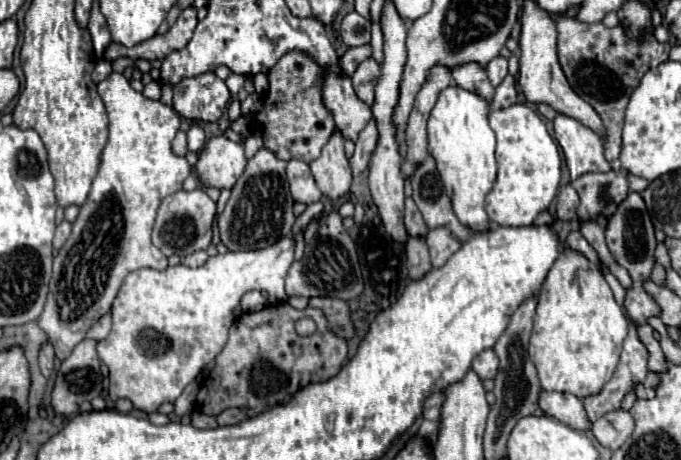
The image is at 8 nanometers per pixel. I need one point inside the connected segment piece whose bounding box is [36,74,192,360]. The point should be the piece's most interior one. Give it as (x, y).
(111, 237)

